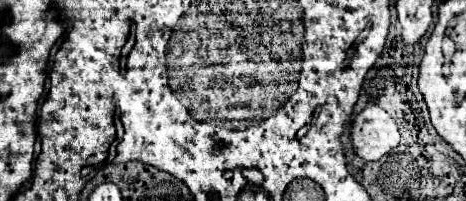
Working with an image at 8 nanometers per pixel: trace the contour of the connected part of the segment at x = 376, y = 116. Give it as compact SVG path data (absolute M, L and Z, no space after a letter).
M380 107L362 109L350 127L352 149L364 161L376 161L400 143L396 121Z

